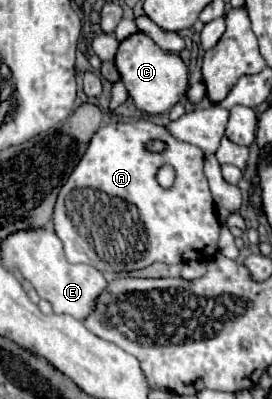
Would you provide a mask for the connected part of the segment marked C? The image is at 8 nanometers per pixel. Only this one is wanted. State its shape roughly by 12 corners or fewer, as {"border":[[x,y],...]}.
{"border":[[142,32],[114,64],[142,112],[164,114],[186,96],[188,68]]}

